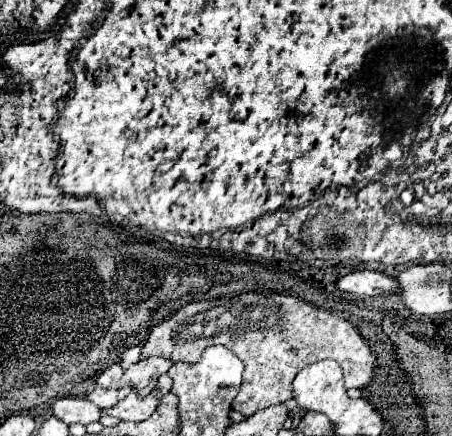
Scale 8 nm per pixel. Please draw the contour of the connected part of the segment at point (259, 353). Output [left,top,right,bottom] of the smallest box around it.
[141,293,376,417]

